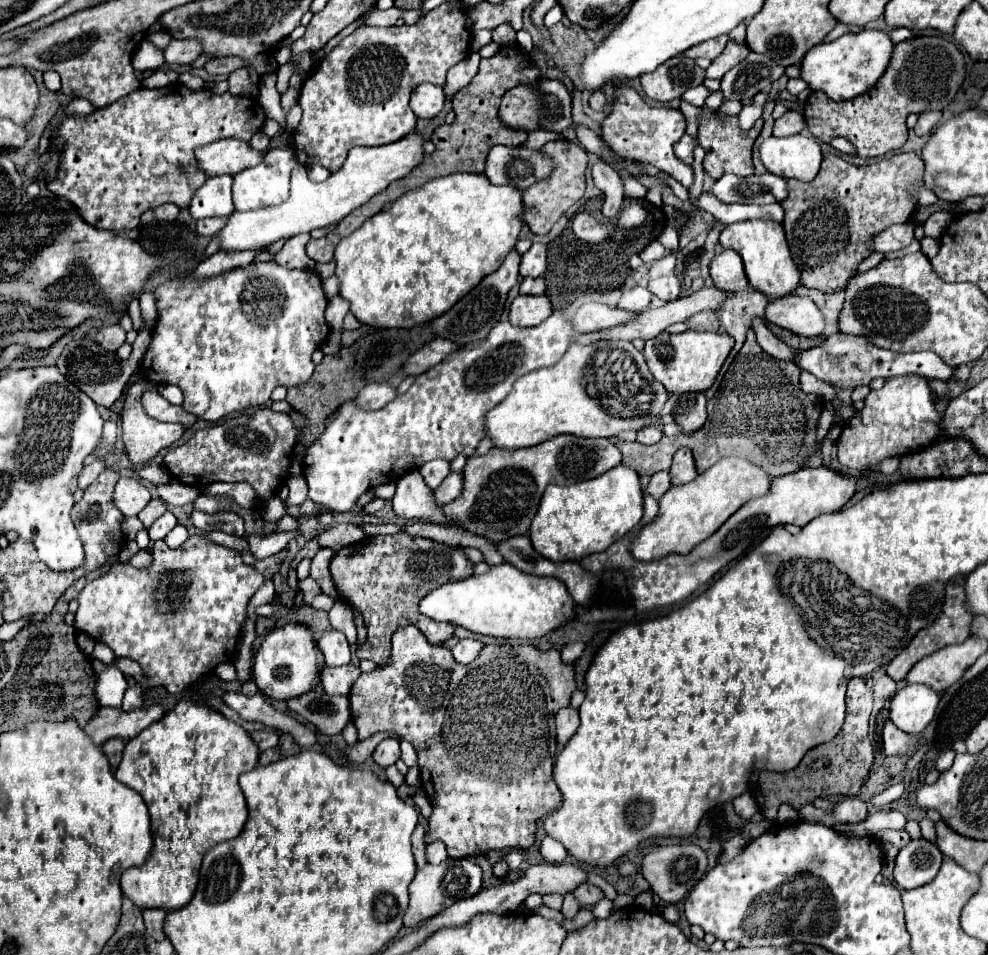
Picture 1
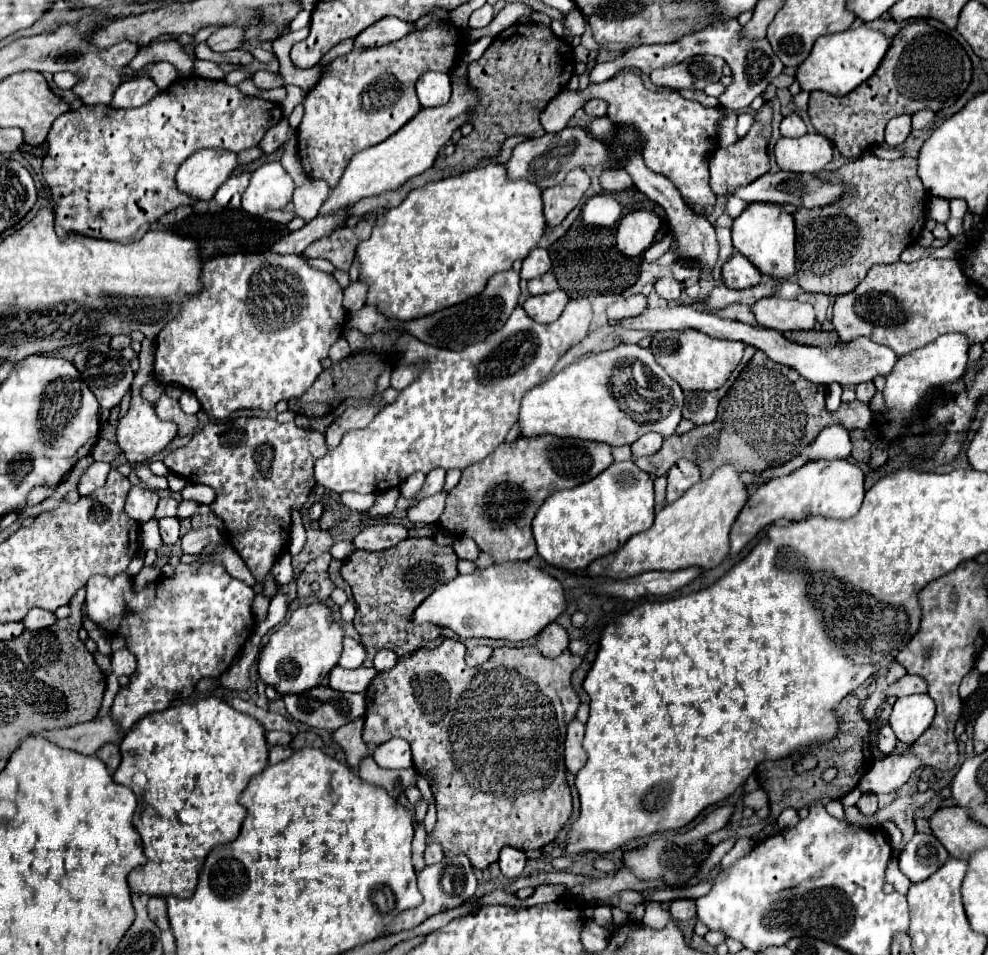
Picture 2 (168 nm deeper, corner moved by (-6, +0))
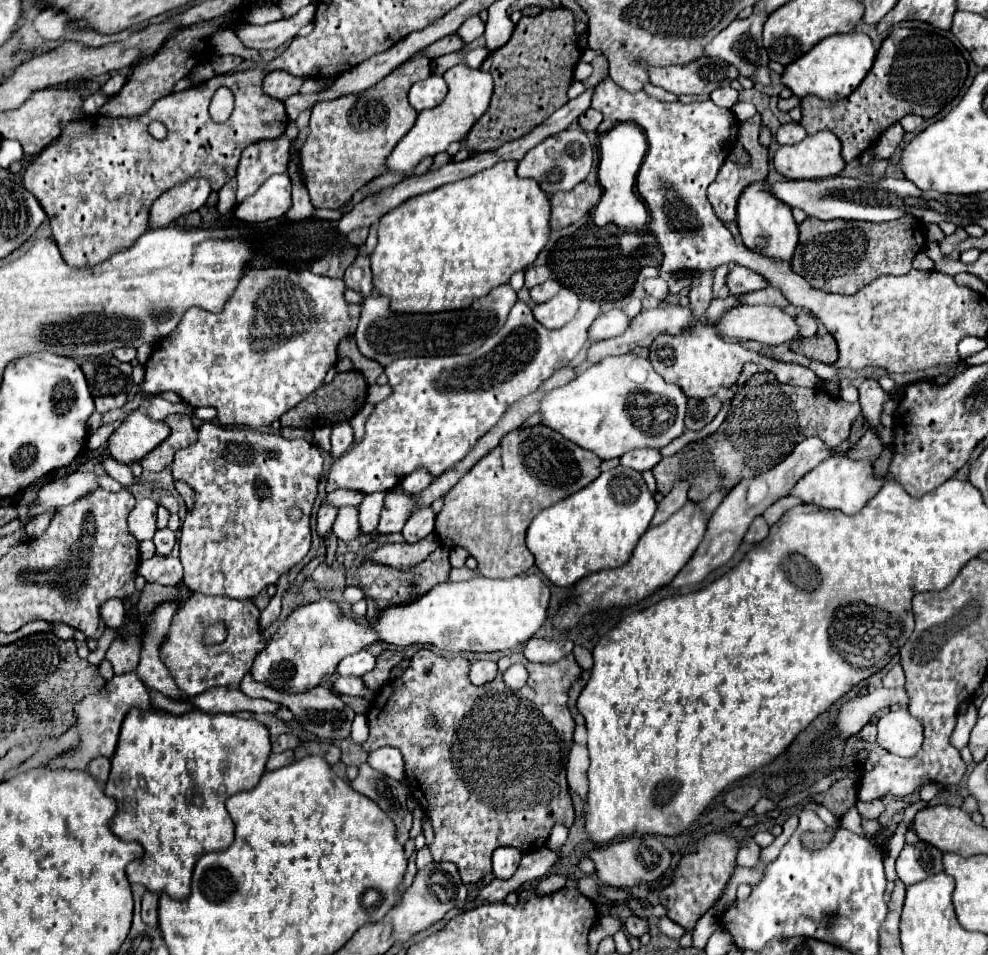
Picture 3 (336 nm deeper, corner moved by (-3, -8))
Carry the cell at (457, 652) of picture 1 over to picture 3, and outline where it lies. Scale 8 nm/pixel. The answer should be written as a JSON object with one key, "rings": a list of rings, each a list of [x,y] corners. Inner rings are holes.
{"rings":[[[477,660],[471,664],[471,670],[469,670],[469,680],[473,684],[485,684],[489,680],[493,680],[497,674],[497,662],[491,662],[491,660]]]}

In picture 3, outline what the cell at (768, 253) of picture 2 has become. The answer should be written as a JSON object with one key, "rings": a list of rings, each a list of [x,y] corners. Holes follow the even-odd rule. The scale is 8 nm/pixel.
{"rings":[[[751,184],[745,188],[745,192],[739,198],[737,204],[737,226],[741,240],[747,248],[753,252],[759,252],[761,256],[771,256],[773,260],[787,260],[791,262],[791,256],[797,246],[797,224],[791,216],[791,208],[771,196],[767,190],[763,190],[763,184]]]}

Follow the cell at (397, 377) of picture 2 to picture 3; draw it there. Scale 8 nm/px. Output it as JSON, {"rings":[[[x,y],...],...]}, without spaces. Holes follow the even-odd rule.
{"rings":[[[373,384],[373,386],[369,386],[369,392],[367,392],[367,402],[377,404],[377,402],[385,400],[387,396],[391,396],[391,386],[389,386],[389,384],[385,384],[385,386]]]}

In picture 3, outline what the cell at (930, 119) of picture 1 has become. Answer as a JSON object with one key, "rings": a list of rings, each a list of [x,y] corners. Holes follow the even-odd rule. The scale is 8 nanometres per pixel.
{"rings":[[[909,114],[901,120],[901,126],[905,128],[905,132],[917,132],[917,130],[923,128],[923,118],[915,116],[915,114]]]}

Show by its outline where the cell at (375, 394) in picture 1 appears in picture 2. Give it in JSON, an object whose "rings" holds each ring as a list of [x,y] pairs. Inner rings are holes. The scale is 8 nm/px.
{"rings":[[[366,404],[362,408],[348,408],[340,418],[336,418],[328,426],[328,430],[326,430],[326,446],[334,448],[334,446],[340,444],[340,440],[342,440],[342,436],[346,432],[352,432],[356,428],[358,430],[366,428],[372,422],[372,418],[376,416],[376,412],[378,412],[378,408],[374,408],[372,404]]]}

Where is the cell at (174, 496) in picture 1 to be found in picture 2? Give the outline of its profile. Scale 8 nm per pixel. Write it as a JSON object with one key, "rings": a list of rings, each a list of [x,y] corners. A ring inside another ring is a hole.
{"rings":[[[138,466],[136,468],[136,476],[152,490],[166,490],[168,488],[168,480],[162,478],[162,476],[156,476],[148,470],[148,466]]]}

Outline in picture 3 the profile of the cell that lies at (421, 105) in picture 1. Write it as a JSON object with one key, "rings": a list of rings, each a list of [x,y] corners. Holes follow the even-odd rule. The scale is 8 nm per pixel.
{"rings":[[[431,74],[427,80],[415,82],[411,86],[411,90],[409,90],[409,104],[417,112],[423,112],[423,110],[439,106],[445,100],[445,94],[447,94],[445,80],[441,76],[437,76],[437,74]]]}

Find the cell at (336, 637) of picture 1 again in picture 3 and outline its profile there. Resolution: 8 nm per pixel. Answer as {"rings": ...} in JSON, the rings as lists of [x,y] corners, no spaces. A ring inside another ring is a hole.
{"rings":[[[359,650],[357,654],[351,654],[343,662],[339,662],[337,672],[339,676],[363,676],[371,672],[373,666],[375,666],[375,656],[371,656],[367,650]]]}

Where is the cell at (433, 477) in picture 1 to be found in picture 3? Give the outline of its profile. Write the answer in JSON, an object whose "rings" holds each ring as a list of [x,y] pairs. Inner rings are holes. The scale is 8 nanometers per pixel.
{"rings":[[[389,492],[385,496],[385,506],[381,510],[381,520],[377,530],[381,534],[401,532],[407,518],[417,510],[417,500],[405,492]]]}

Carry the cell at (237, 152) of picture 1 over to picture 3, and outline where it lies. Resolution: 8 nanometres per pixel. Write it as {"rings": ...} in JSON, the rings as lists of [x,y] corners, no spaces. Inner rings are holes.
{"rings":[[[195,176],[159,196],[151,206],[151,228],[171,224],[175,218],[199,210],[211,194],[211,184],[203,176]]]}

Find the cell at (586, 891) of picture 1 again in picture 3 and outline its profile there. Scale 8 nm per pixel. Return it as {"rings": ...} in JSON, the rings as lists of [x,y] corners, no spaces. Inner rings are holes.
{"rings":[[[629,916],[629,918],[623,920],[623,928],[625,928],[625,932],[629,932],[631,936],[637,936],[637,938],[639,938],[641,934],[647,932],[647,922],[641,920],[639,916]]]}

